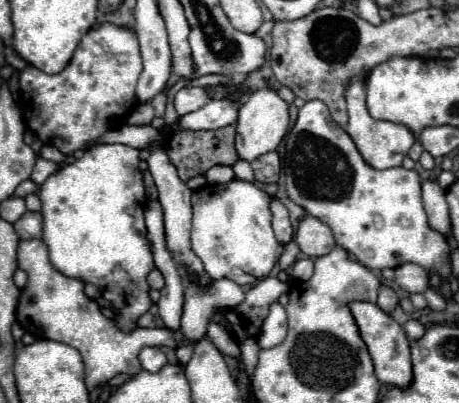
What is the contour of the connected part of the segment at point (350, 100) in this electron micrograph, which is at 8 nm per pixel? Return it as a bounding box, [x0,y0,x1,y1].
[345,77,415,169]

